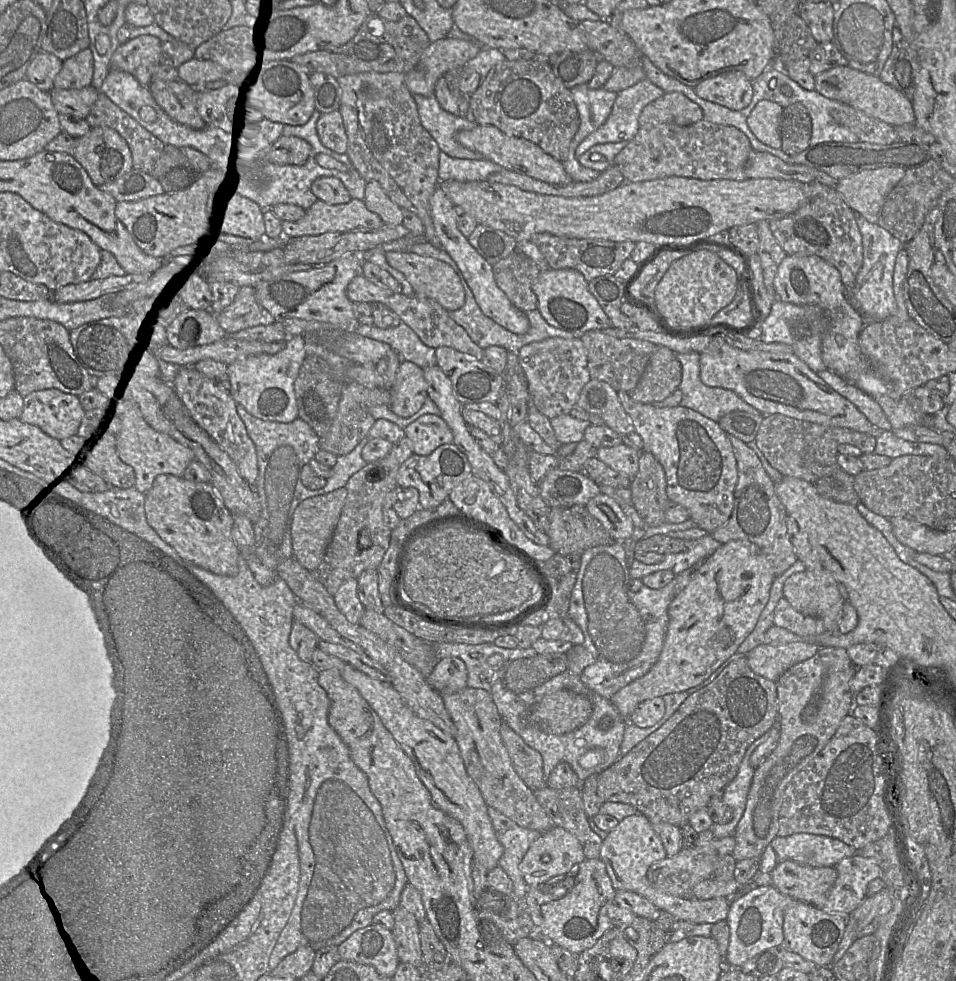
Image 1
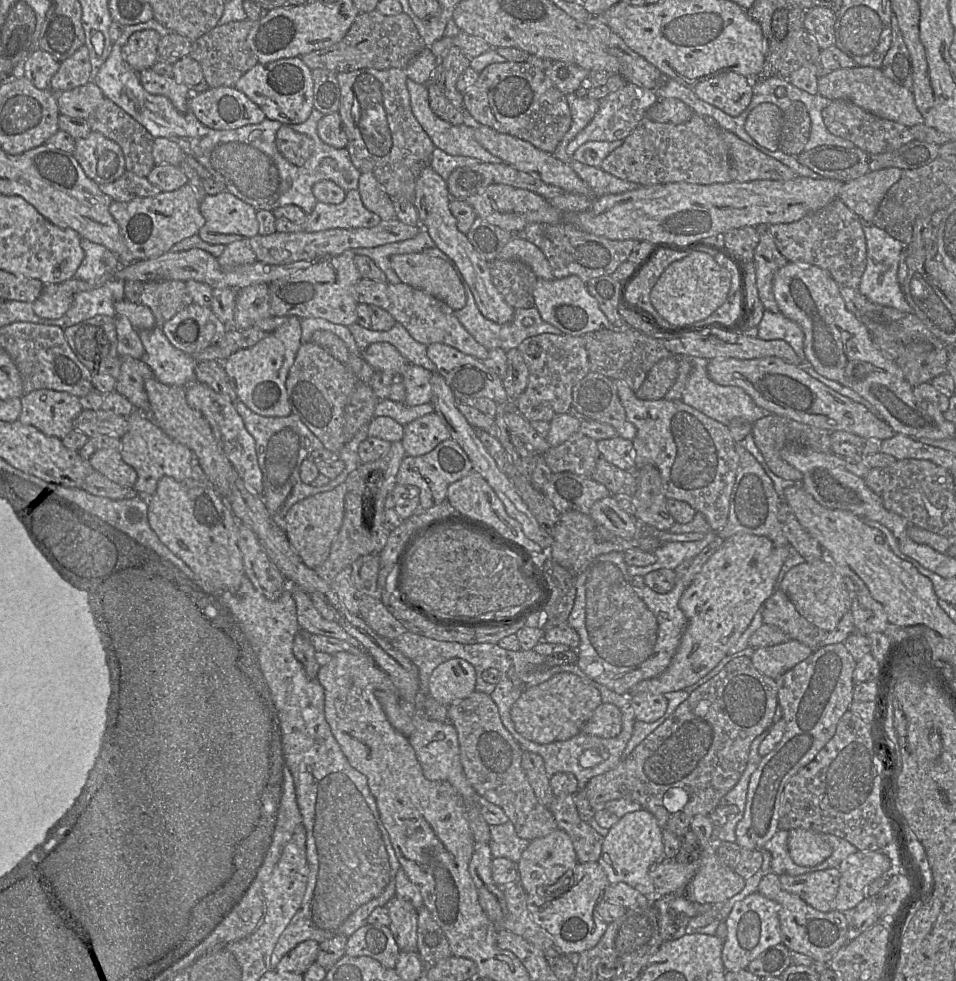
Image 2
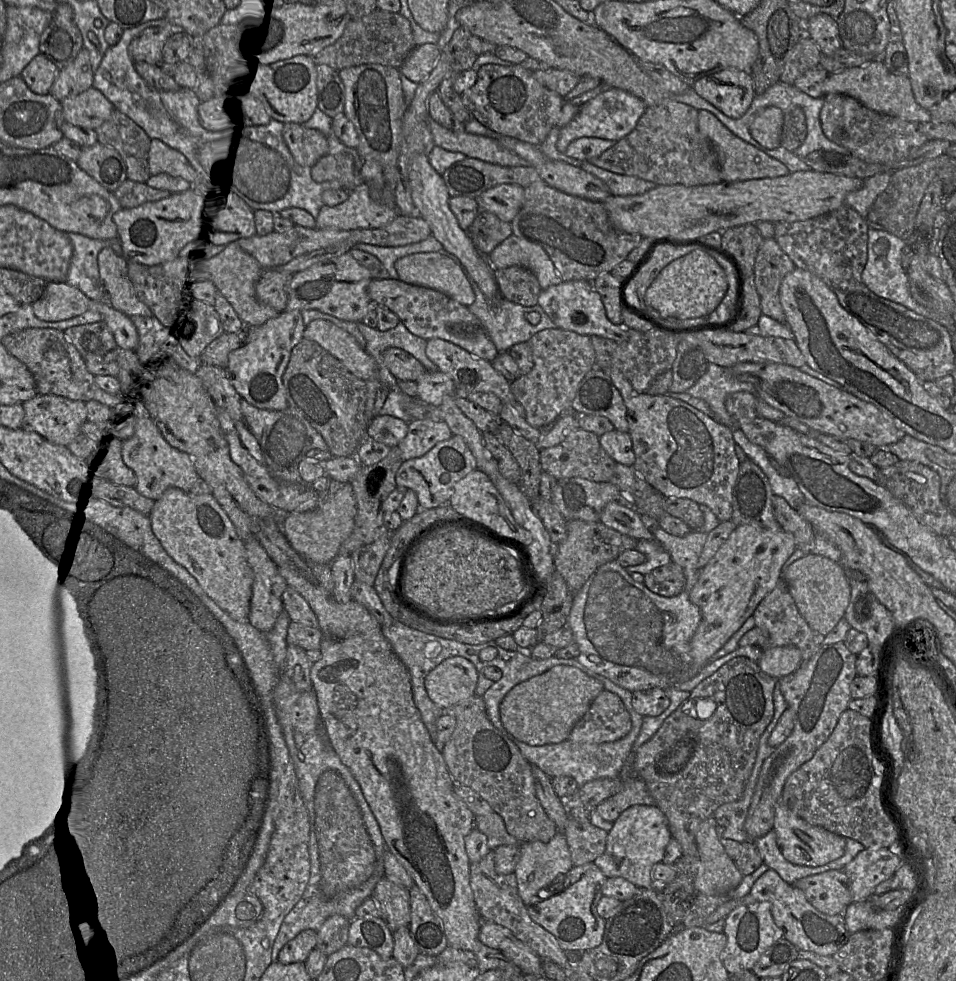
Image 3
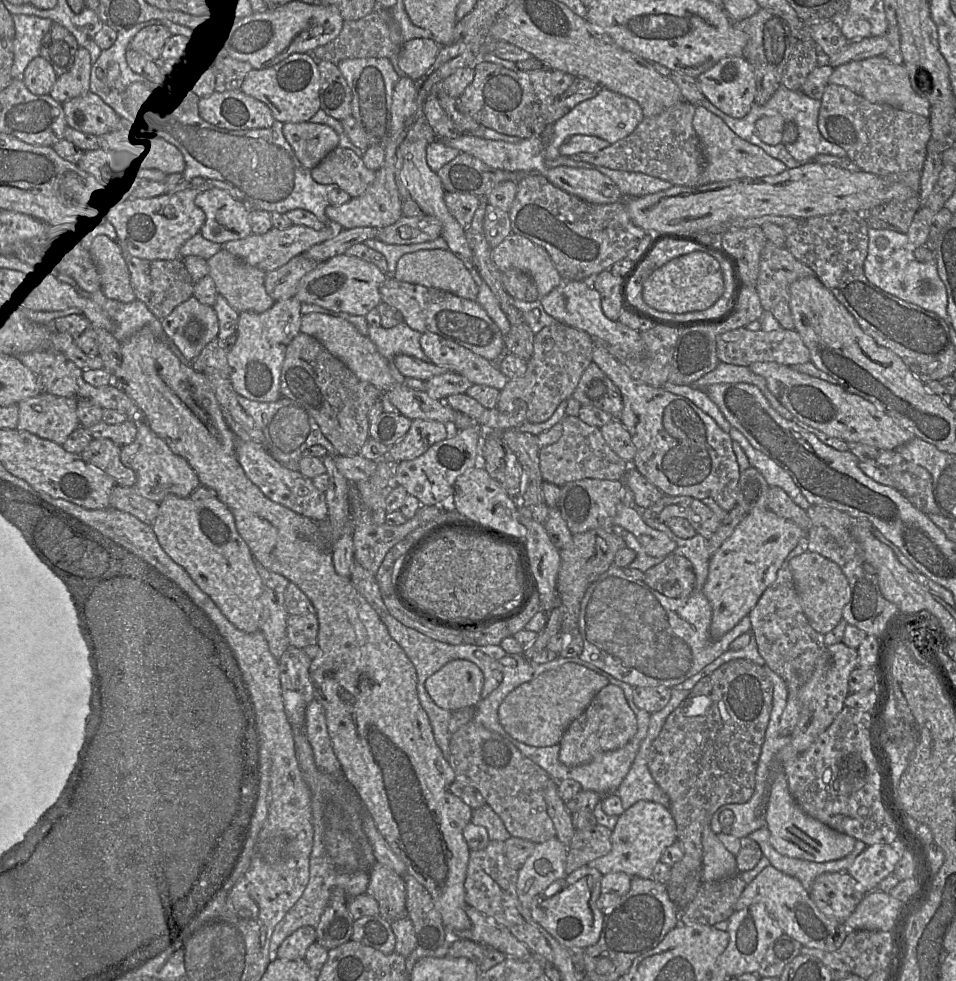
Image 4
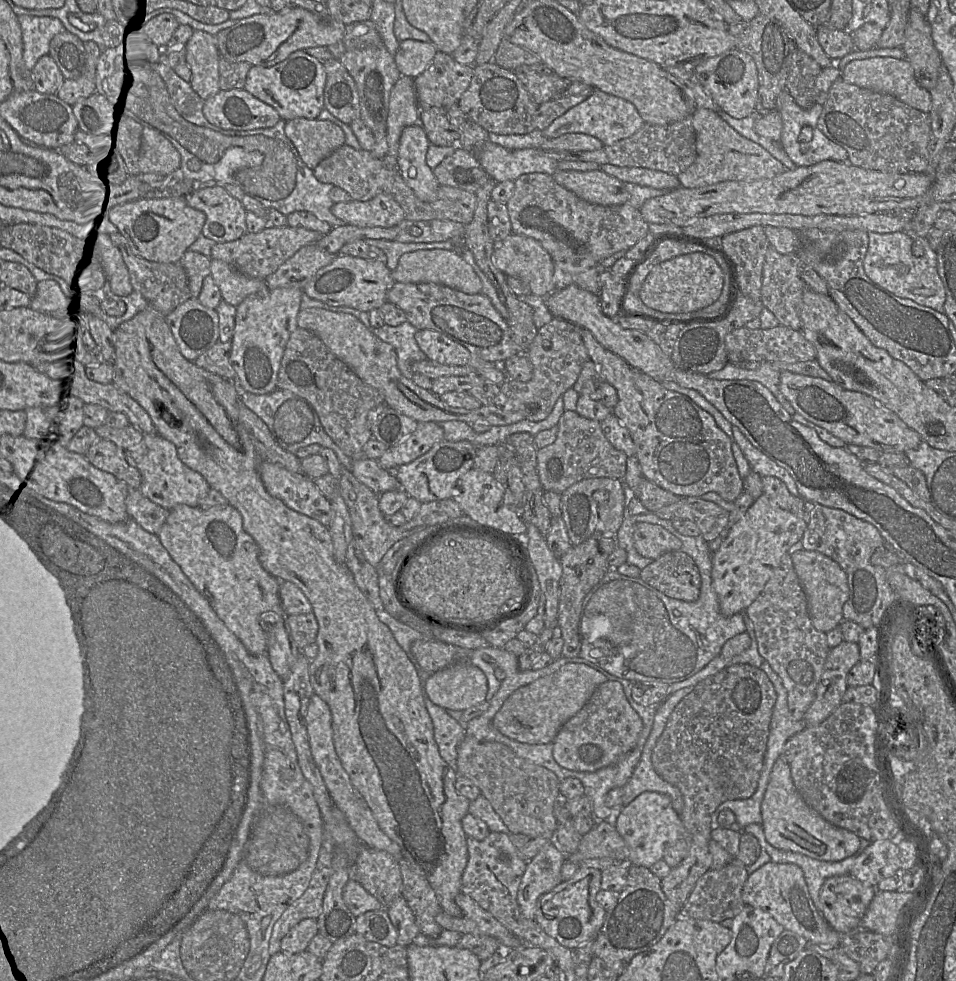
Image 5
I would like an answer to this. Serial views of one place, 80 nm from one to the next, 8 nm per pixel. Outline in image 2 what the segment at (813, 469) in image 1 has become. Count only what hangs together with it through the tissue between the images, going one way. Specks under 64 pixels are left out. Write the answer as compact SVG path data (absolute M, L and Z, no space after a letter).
M770 414L756 421L753 424L752 435L757 448L762 453L771 471L778 477L784 480L794 481L796 484L801 483L803 478L802 473L785 462L780 456L781 449L787 445L797 446L805 450L830 453L832 452L831 447L834 443L850 443L857 448L858 454L862 456L879 452L880 446L880 441L877 439L863 438L845 431L819 429L775 414Z

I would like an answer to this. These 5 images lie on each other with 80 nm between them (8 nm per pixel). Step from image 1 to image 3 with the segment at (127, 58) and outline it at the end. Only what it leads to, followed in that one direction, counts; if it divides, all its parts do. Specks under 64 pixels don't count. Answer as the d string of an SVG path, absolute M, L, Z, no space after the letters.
M148 27L138 34L129 45L134 62L161 64L164 44L171 34L162 27Z

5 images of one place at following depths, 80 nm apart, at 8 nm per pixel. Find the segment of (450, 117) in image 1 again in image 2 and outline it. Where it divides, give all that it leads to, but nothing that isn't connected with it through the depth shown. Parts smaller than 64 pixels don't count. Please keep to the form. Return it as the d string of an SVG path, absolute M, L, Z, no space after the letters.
M407 79L412 112L435 147L453 156L468 156L482 162L503 163L502 160L485 148L474 138L476 128L452 125L438 117L430 108L428 84L419 84Z

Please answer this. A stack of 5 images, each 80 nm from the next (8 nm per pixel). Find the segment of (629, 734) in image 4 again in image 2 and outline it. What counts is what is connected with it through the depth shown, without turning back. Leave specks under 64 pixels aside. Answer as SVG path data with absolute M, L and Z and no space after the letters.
M601 703L581 731L602 738L613 738L620 733L621 729L620 709L611 703Z

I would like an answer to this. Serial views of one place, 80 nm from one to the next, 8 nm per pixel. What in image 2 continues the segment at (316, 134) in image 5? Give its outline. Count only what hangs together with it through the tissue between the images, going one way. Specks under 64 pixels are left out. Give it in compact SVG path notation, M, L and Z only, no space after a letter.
M283 124L276 135L276 146L281 155L296 166L303 166L314 150L313 140Z

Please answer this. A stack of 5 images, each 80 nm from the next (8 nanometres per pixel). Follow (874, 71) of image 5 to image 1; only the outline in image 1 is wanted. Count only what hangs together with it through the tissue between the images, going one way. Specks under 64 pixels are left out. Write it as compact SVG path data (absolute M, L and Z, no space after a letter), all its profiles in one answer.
M838 66L815 76L815 91L822 96L850 105L866 115L893 127L915 124L916 117L912 100L873 76L849 66Z

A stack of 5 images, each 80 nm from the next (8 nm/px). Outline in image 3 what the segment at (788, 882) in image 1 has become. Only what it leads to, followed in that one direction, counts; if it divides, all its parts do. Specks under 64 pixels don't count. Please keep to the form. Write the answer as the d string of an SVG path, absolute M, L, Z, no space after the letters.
M828 870L792 885L805 894L813 907L827 915L843 914L852 903L850 880L843 870Z

